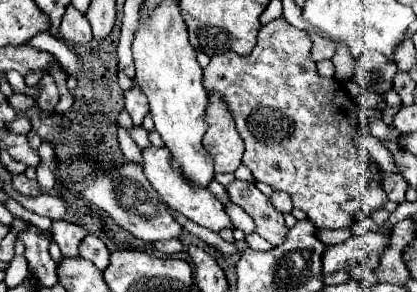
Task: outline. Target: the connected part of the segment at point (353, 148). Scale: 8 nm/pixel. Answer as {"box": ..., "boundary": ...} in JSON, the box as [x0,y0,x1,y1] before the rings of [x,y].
{"box":[204,17,384,229],"boundary":[[[278,17],[260,27],[258,43],[250,55],[232,51],[212,55],[208,67],[204,67],[204,85],[208,85],[208,91],[216,91],[228,105],[246,145],[242,163],[250,167],[256,181],[268,183],[274,191],[288,193],[294,207],[302,209],[320,229],[342,229],[350,227],[362,209],[362,191],[368,181],[382,183],[384,171],[380,171],[378,163],[356,143],[358,129],[364,125],[364,105],[350,97],[338,79],[318,75],[310,49],[312,39],[284,17]]]}

